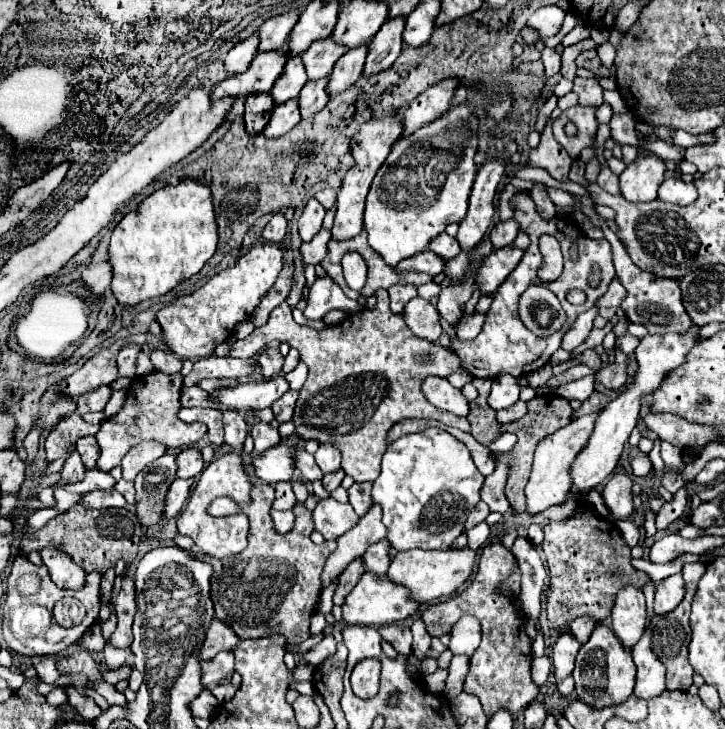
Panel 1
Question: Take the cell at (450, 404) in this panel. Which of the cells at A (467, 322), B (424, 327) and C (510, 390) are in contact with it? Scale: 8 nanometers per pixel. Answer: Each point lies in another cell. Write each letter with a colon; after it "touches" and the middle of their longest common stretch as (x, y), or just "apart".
A: apart
B: apart
C: apart

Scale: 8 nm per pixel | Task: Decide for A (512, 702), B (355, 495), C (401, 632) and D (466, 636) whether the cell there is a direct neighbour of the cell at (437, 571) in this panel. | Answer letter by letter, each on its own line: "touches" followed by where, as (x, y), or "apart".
A: touches (444, 597)
B: apart
C: apart
D: apart

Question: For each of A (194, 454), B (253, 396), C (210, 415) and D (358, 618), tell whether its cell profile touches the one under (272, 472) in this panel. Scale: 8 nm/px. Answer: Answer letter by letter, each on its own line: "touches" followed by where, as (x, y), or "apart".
A: apart
B: apart
C: apart
D: apart

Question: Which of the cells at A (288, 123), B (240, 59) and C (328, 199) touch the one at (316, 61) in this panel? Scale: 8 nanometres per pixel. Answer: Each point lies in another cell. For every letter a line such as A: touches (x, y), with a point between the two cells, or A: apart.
A: apart
B: apart
C: apart

